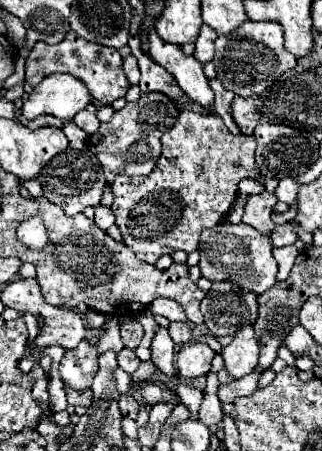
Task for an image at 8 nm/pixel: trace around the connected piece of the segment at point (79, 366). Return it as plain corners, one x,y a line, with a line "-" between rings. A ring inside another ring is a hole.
85,340
77,348
67,350
61,364
59,372
63,382
73,388
73,390
89,390
93,376
97,372
97,350

